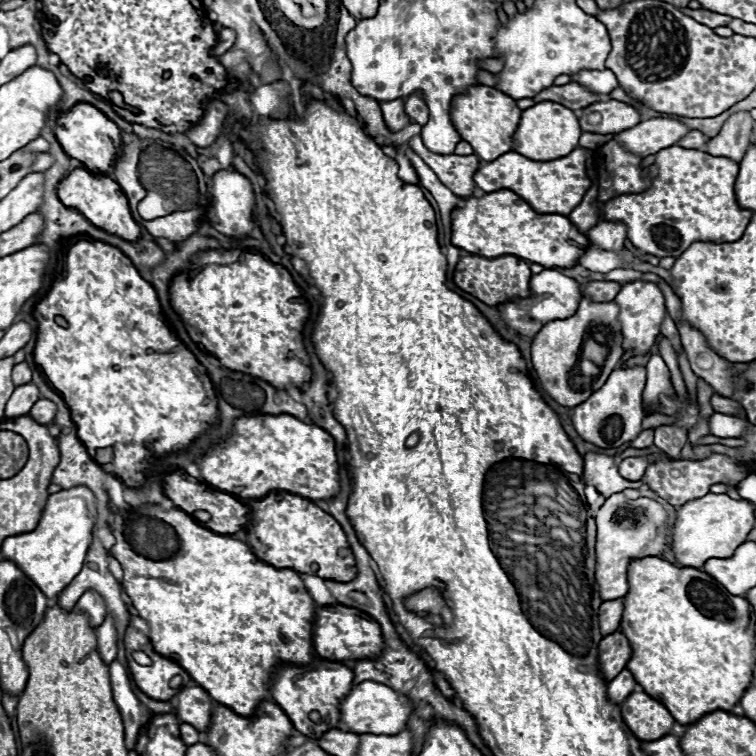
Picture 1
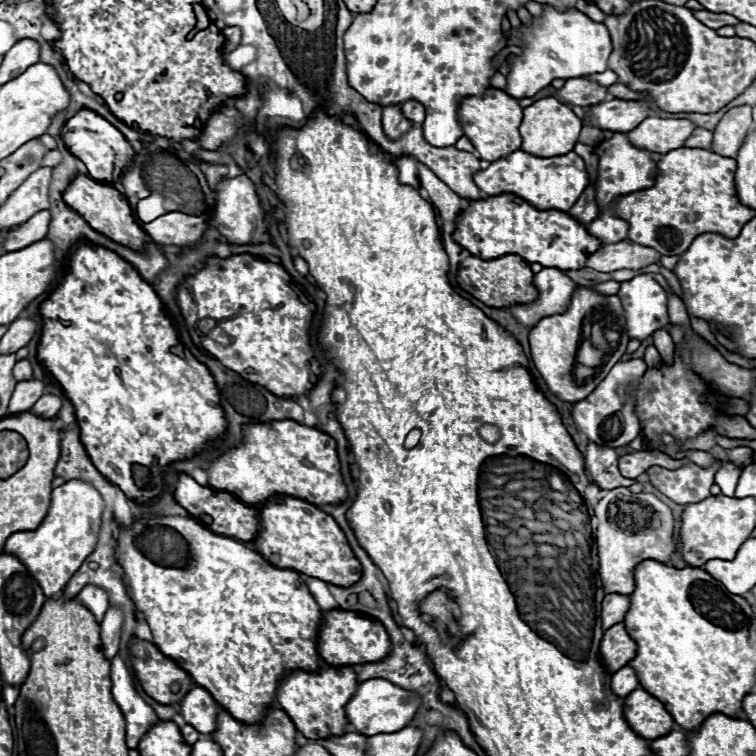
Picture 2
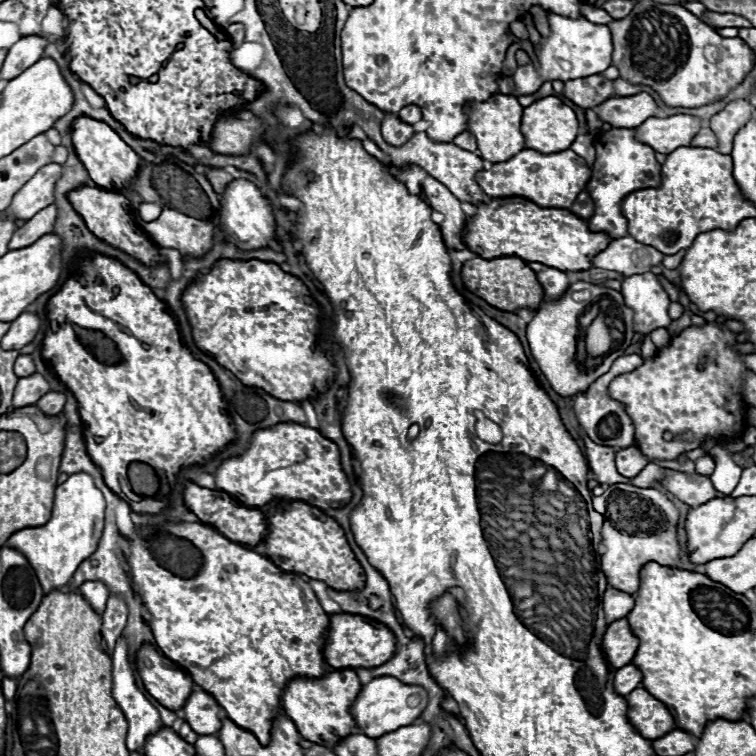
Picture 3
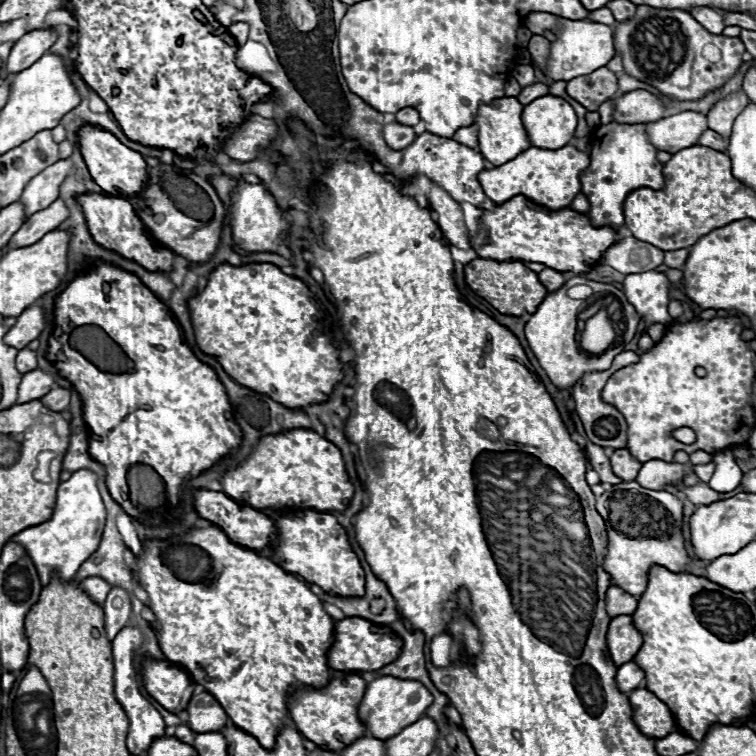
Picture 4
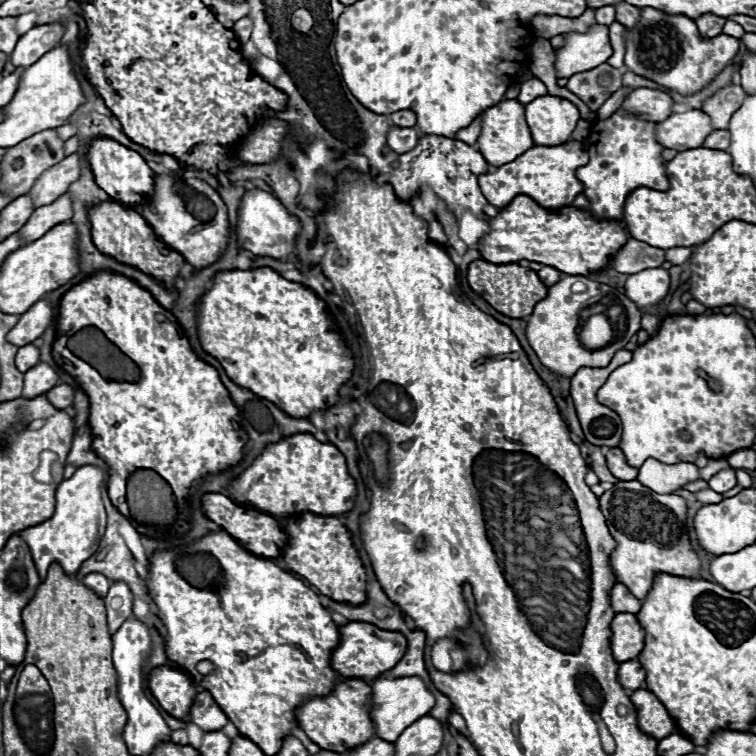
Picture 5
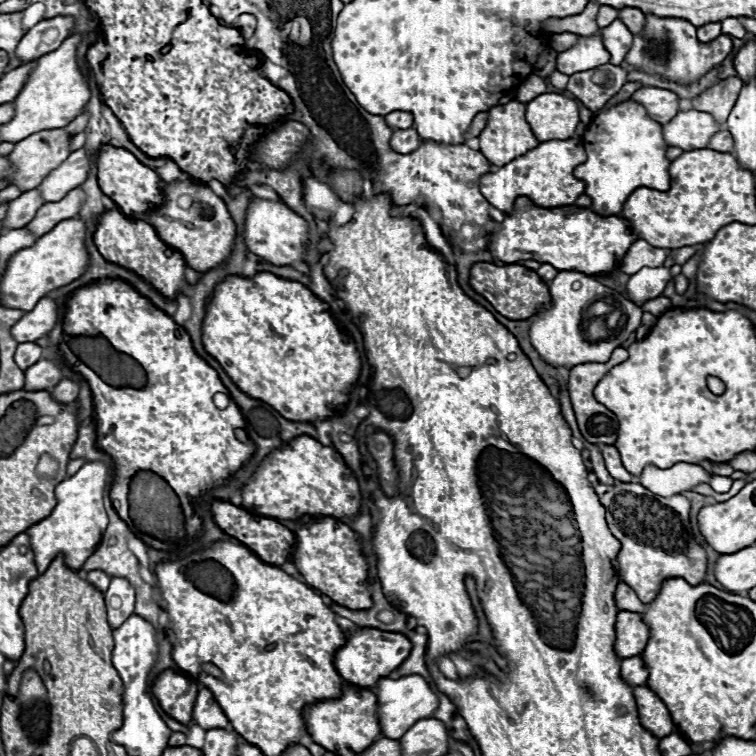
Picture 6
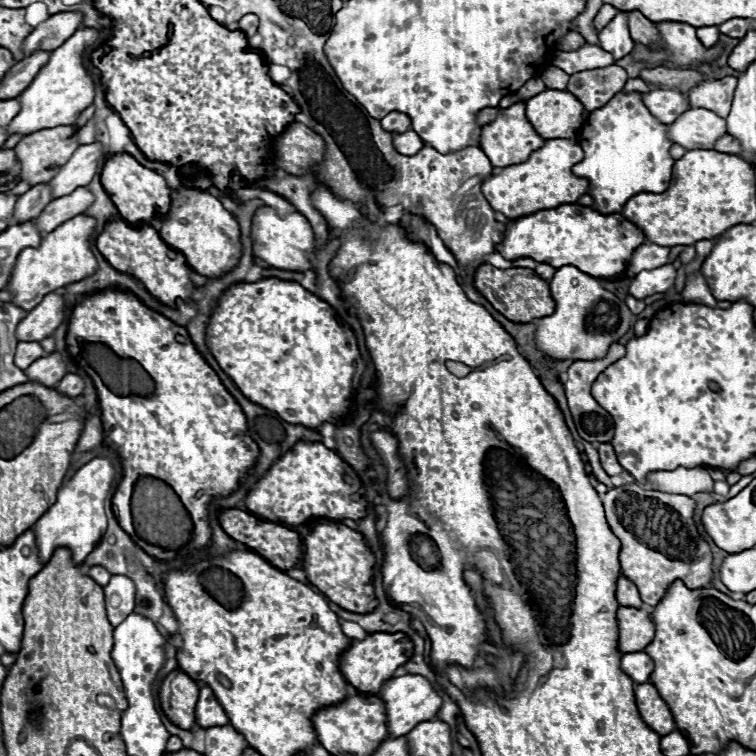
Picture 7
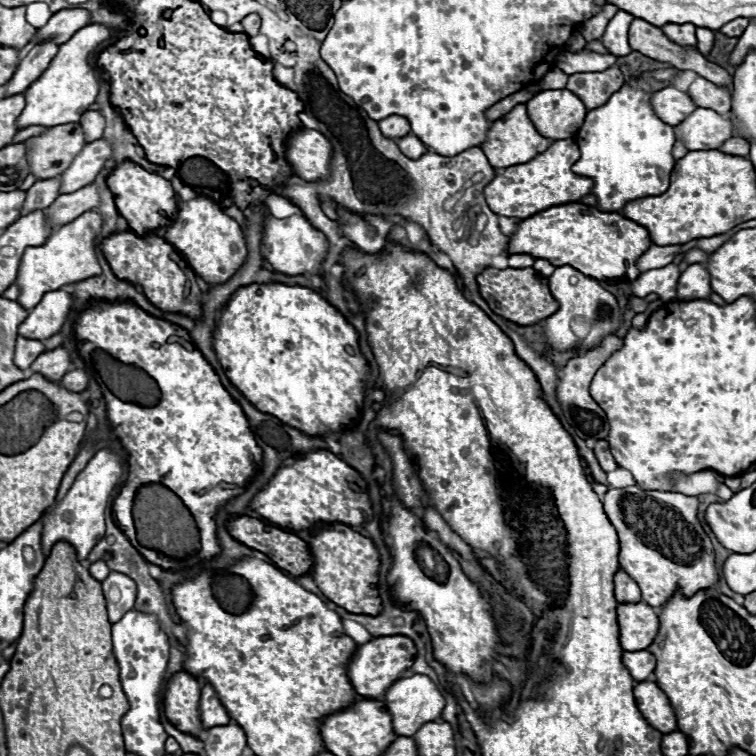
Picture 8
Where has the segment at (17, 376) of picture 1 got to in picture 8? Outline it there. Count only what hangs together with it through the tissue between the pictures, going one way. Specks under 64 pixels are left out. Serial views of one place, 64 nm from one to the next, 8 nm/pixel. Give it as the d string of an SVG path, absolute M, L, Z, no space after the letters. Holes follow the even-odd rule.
M24 336L16 338L16 366L22 370L28 370L32 366L32 360L36 360L36 356L40 356L40 352L44 352L44 344L40 340L30 340Z

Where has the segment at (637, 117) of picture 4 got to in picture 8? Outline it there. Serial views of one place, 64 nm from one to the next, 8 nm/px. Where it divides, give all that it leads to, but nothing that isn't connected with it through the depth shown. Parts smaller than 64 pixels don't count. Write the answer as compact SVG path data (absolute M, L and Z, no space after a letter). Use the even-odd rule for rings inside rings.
M674 86L654 92L650 104L654 112L660 116L660 120L664 120L670 126L682 124L698 108L694 100L688 96L688 92L676 90Z

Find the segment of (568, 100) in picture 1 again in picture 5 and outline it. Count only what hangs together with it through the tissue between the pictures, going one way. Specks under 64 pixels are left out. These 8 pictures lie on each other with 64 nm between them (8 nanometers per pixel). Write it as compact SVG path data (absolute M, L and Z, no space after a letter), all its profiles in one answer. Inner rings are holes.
M600 64L594 70L570 76L566 88L596 112L616 90L622 88L622 70L612 68L610 64Z

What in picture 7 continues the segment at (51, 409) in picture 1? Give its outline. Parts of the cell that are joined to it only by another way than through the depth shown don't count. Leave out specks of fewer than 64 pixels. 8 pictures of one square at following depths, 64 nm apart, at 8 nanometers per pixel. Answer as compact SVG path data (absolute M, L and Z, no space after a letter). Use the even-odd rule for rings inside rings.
M66 374L58 384L56 384L58 392L64 392L66 396L78 396L84 390L84 378L80 374Z

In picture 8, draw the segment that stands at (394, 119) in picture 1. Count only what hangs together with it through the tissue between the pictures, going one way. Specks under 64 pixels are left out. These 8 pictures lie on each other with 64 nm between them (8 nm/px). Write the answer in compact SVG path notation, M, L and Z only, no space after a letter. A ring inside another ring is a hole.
M412 134L398 138L396 142L398 142L398 148L402 150L402 154L406 154L412 160L418 160L426 152L426 146L420 140L416 140L416 136L412 136Z

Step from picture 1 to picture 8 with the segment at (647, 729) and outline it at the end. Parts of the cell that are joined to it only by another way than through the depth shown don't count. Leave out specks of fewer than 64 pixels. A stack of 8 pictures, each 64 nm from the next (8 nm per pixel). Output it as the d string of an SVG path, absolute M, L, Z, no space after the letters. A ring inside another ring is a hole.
M644 680L634 686L634 698L644 718L662 734L676 730L676 714L668 696L658 688L656 682Z

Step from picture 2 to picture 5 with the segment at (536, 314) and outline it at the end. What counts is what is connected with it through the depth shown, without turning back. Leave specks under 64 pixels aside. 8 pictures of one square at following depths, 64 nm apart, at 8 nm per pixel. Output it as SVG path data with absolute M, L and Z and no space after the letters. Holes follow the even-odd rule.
M544 266L544 268L538 272L538 276L540 276L540 280L542 280L546 286L552 286L552 284L556 284L556 280L560 280L560 272L558 272L556 268L552 268L552 266Z

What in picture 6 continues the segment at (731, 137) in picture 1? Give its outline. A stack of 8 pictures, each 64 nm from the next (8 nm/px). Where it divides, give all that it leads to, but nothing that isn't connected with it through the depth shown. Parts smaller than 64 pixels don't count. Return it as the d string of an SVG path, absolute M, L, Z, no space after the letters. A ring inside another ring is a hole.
M738 76L724 78L718 84L706 88L696 98L692 98L692 108L702 110L702 112L712 112L712 116L716 116L716 120L720 120L720 124L724 124L724 120L728 118L734 102L736 102L740 88L742 88L742 80Z

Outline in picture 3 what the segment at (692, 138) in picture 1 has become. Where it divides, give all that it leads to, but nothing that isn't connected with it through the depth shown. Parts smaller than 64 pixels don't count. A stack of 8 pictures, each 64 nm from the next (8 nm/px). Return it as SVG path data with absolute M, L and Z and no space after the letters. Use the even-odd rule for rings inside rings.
M702 128L702 130L694 136L692 144L696 144L698 148L716 148L716 146L718 146L718 140L716 140L716 136L714 136L714 132L712 132L710 128Z

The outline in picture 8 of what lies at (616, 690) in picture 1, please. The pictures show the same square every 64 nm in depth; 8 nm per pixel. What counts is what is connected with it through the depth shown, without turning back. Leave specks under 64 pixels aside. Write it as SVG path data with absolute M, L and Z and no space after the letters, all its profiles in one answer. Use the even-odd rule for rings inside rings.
M648 650L624 652L622 660L624 660L626 668L630 670L630 674L632 674L632 678L634 678L636 682L642 682L642 680L650 678L650 674L652 674L654 668L656 668L656 658L654 658L654 654L648 652Z

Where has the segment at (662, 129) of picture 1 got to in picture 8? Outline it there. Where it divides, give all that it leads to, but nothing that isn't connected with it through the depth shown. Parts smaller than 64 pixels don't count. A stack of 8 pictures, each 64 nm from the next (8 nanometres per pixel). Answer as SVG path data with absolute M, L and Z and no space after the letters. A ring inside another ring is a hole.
M696 108L680 126L674 128L674 132L688 150L719 149L734 136L730 120L724 120L710 108Z

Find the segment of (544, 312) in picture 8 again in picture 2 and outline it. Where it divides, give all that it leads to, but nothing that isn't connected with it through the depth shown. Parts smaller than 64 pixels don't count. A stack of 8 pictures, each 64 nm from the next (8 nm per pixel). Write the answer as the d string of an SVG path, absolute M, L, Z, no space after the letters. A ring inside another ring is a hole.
M508 254L502 258L492 258L492 260L482 260L482 258L470 256L460 262L456 280L474 298L478 298L484 304L494 306L494 308L510 308L516 304L528 304L538 298L538 290L534 288L534 282L532 282L534 272L530 270L526 260L522 260L520 256L514 256L514 254Z

